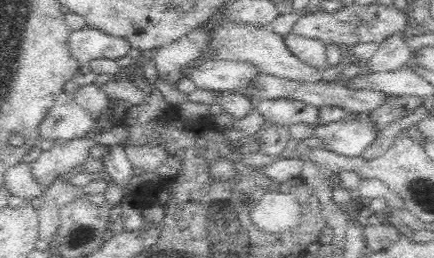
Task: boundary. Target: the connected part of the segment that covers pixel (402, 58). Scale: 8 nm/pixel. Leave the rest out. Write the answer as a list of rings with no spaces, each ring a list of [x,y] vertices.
[[[394,33],[378,43],[375,53],[367,60],[369,72],[393,71],[407,65],[411,48],[404,41],[403,34]]]

